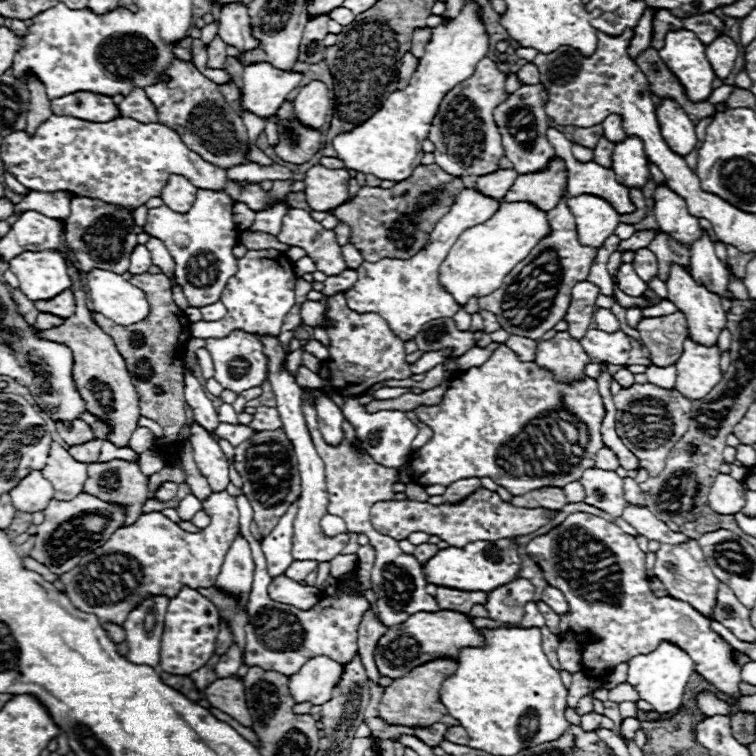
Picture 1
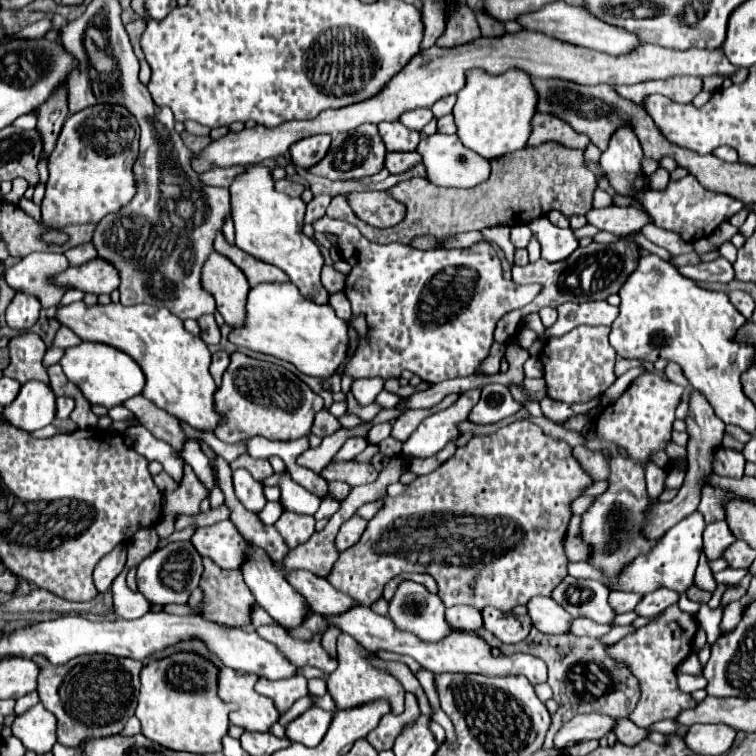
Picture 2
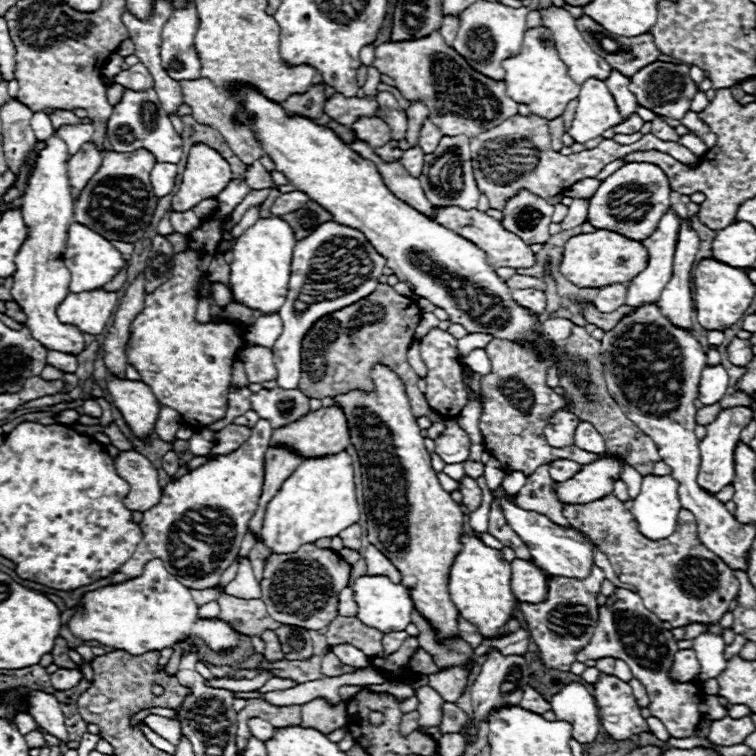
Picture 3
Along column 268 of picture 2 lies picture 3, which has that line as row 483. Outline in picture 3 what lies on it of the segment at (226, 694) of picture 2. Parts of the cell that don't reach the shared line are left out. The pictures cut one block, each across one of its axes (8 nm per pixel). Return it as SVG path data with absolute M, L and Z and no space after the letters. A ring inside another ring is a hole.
M734 406L734 408L724 408L716 416L712 424L706 426L706 438L700 442L700 452L702 452L702 462L698 470L698 484L704 490L710 490L710 494L720 492L726 484L732 484L734 480L734 450L740 440L742 428L746 428L752 420L752 410L748 406Z

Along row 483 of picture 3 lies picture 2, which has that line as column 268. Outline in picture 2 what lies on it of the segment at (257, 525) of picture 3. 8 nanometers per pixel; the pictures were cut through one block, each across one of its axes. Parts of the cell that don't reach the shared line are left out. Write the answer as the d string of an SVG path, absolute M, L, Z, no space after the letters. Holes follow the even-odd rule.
M222 232L216 236L214 246L216 246L216 252L230 258L246 274L250 286L258 286L258 284L264 284L264 282L288 282L288 276L280 268L266 264L266 262L242 252L238 246L228 246Z

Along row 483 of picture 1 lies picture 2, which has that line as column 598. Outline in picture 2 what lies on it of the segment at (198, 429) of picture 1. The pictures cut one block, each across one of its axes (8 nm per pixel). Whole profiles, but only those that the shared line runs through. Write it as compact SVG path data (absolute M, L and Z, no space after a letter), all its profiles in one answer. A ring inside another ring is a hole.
M610 204L606 208L592 208L586 214L586 220L592 226L606 230L614 236L626 236L626 234L636 232L636 230L640 232L642 226L648 222L648 216L638 206L624 208L624 206Z

